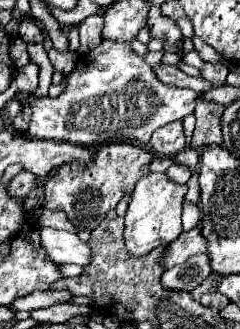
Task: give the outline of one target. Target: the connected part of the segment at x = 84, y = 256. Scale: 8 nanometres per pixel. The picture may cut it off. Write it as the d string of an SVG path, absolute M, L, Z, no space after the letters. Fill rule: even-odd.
M40 228L42 246L48 250L48 256L56 264L80 264L86 266L92 260L90 246L78 238L78 234L62 232L54 228Z

